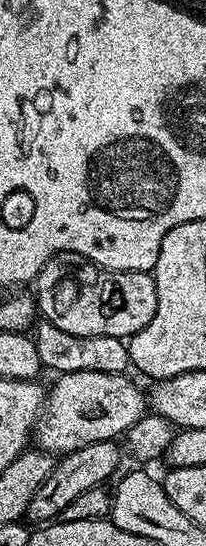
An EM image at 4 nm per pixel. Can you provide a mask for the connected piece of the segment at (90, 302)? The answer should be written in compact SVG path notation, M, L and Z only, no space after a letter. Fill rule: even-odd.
M62 251L55 255L34 276L34 298L39 314L47 322L53 323L62 333L74 333L78 337L118 337L127 340L137 335L146 325L150 325L150 317L158 309L158 289L155 274L146 271L107 271L95 263L90 265L70 251Z

